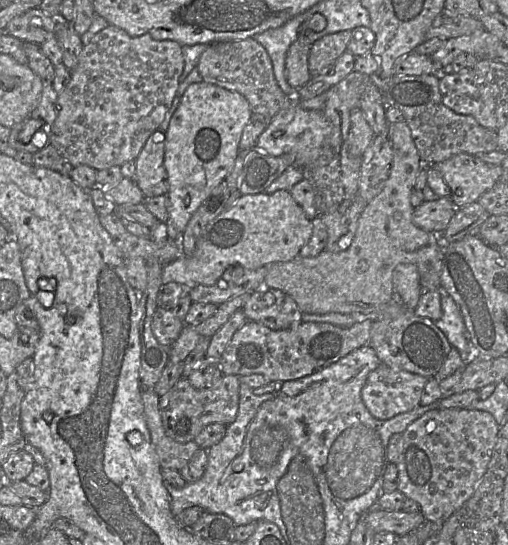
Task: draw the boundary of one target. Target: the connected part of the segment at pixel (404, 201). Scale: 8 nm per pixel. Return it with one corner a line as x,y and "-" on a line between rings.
406,122
389,124
388,138
393,158
389,177
382,191
367,203
358,219
358,226
351,245
341,252
323,250
315,257
298,256
290,261
276,262
268,266
264,280
265,289
278,289
287,293
296,302
302,313
325,314
337,312
371,313
384,308
395,297
392,276
395,267
402,263
416,265
423,291
441,290
443,249
438,245
438,235
418,228
412,220
413,207
410,196
418,172
426,167
421,161

